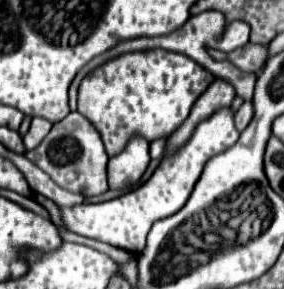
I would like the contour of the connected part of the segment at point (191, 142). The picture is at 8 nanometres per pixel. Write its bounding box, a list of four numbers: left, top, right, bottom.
[60,106,240,254]

